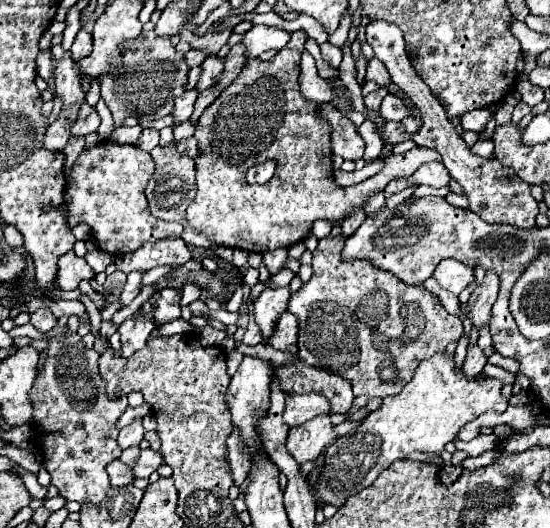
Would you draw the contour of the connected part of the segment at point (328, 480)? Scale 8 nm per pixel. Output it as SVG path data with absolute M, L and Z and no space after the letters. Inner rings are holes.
M447 351L419 363L413 379L401 393L385 397L381 409L367 415L367 419L349 435L337 437L325 451L325 467L315 485L315 497L323 503L341 507L341 503L365 487L369 487L383 469L395 459L405 459L411 453L439 453L457 431L481 413L493 409L503 413L509 403L501 395L503 383L485 373L469 379L463 369L455 369L455 355Z

